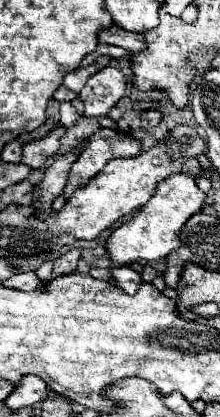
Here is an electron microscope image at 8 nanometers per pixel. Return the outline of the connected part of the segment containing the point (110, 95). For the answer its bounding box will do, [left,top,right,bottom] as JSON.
[79,67,127,115]

